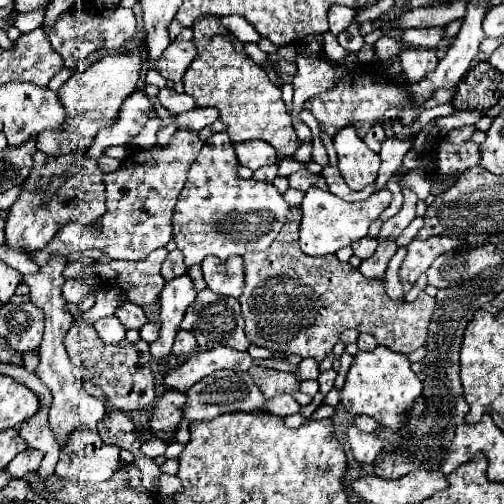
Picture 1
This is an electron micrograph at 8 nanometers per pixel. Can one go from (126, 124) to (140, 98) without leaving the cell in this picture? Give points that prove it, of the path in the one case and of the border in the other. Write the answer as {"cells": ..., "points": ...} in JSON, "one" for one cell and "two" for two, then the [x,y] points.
{"cells":"one","points":[[130,111]]}

